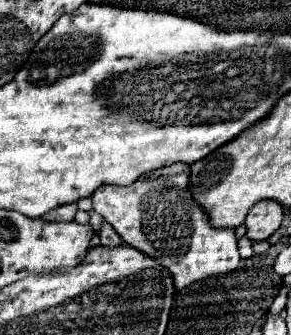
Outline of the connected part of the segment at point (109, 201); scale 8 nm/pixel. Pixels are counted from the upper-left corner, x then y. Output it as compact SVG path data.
M179 162L147 172L129 186L99 186L91 196L93 210L115 228L125 244L159 260L173 274L177 290L213 274L231 272L241 260L235 228L215 228L207 220L207 212L199 210L189 192L189 178L191 166Z

